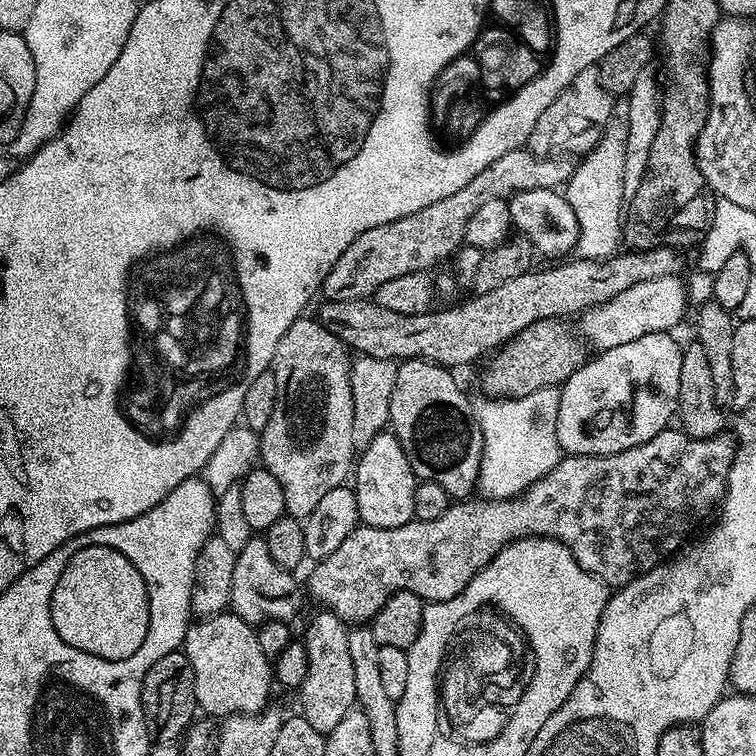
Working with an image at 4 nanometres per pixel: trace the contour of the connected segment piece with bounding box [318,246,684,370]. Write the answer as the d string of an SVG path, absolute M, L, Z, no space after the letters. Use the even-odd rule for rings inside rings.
M653 246L645 252L620 250L598 260L570 258L555 263L554 268L518 274L518 278L502 282L502 286L494 286L489 292L473 295L473 300L465 304L446 306L442 312L429 310L407 316L378 306L372 298L329 300L321 303L318 319L353 353L397 362L429 360L452 370L455 364L472 364L479 356L495 353L534 322L575 317L596 304L605 304L614 294L630 290L630 286L638 282L680 276L684 268L680 256L681 253L671 246Z

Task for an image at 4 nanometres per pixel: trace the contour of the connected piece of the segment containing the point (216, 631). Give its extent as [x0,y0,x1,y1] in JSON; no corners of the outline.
[182,610,274,718]

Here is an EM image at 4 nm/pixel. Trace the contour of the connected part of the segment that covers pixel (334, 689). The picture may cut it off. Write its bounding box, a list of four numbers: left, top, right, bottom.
[299,611,356,734]

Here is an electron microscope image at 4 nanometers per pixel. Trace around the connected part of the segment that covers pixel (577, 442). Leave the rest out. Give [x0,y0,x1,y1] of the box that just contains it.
[555,332,682,456]

